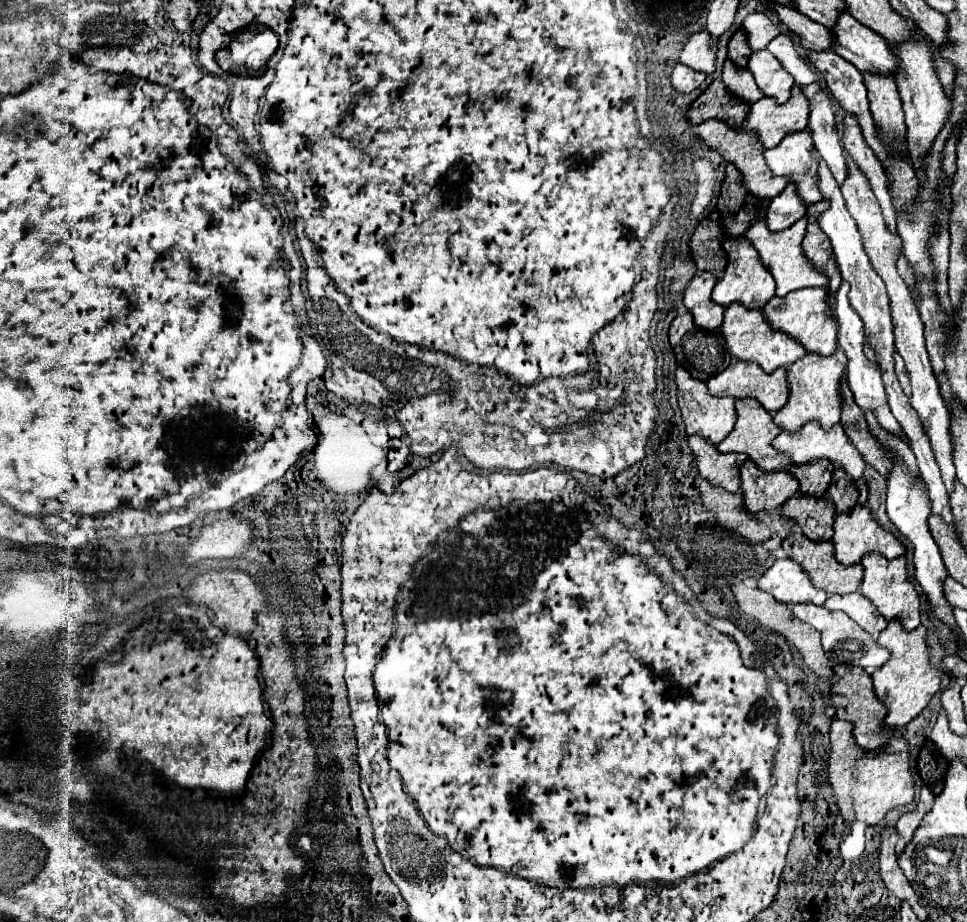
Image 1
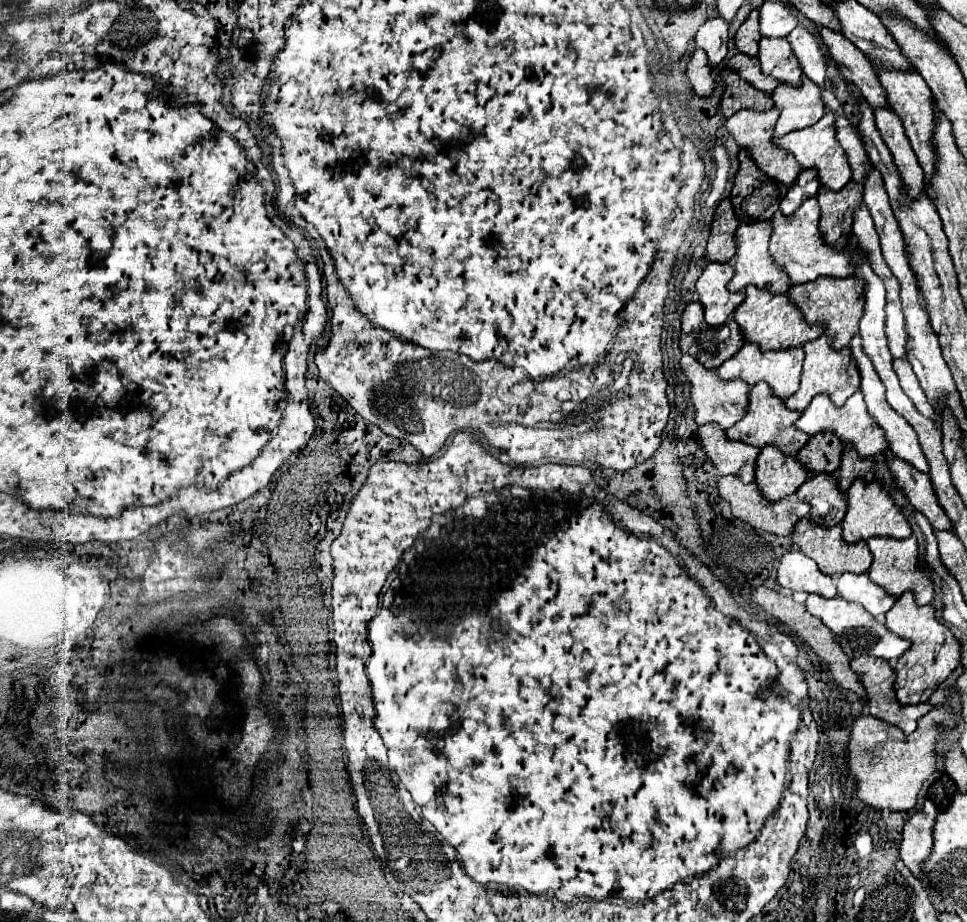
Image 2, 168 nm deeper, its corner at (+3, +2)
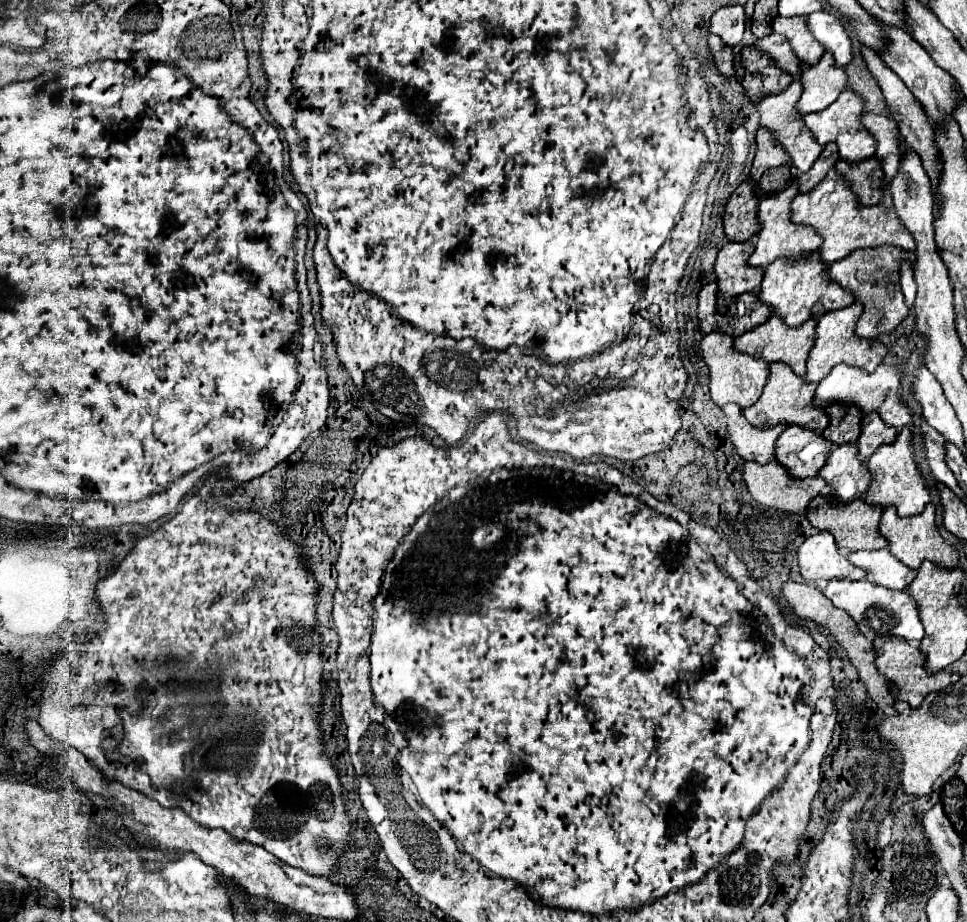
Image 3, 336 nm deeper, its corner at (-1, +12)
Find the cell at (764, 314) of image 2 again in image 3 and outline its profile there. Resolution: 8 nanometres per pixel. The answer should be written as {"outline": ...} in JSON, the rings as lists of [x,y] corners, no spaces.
{"outline":[[[814,252],[810,254],[810,260],[802,260],[802,264],[786,264],[786,260],[776,260],[774,264],[766,266],[764,280],[756,290],[756,296],[760,302],[770,306],[772,314],[782,318],[790,328],[796,328],[812,318],[818,320],[826,312],[846,308],[854,302],[854,296],[842,292],[838,284],[830,284],[830,280],[826,280],[826,264],[818,264],[818,260],[814,260]]]}

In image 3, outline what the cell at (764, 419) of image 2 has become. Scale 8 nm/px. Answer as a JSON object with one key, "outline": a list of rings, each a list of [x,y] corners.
{"outline":[[[774,362],[770,364],[770,376],[768,382],[764,386],[762,396],[758,398],[758,402],[746,410],[742,410],[742,416],[756,428],[772,428],[780,422],[786,424],[798,424],[804,430],[824,430],[828,426],[828,418],[822,412],[818,412],[818,408],[810,408],[812,398],[814,398],[814,384],[802,384],[802,378],[798,378],[790,366],[782,364],[782,362]]]}

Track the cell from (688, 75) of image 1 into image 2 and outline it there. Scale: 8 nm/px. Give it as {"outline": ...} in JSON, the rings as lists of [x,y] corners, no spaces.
{"outline":[[[698,48],[694,50],[694,56],[688,64],[688,80],[698,96],[710,96],[712,90],[716,88],[716,84],[712,80],[712,66],[706,58],[706,52],[702,52]]]}

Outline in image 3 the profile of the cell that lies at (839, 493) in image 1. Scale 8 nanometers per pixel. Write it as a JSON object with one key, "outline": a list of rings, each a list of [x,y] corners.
{"outline":[[[862,416],[860,422],[860,438],[858,438],[858,460],[866,462],[874,450],[878,446],[882,446],[884,442],[890,444],[892,440],[896,440],[898,430],[896,428],[886,428],[886,424],[882,424],[882,420],[878,420],[878,416]]]}

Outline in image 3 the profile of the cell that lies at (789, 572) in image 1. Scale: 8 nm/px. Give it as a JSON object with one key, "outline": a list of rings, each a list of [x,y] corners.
{"outline":[[[826,532],[808,536],[798,548],[798,568],[806,582],[812,580],[862,580],[866,572],[854,568],[840,554],[834,538]]]}

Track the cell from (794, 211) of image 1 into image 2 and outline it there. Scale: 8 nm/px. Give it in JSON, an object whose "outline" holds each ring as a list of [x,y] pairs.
{"outline":[[[810,168],[810,170],[802,170],[798,176],[798,182],[794,182],[794,186],[788,190],[788,194],[784,196],[784,200],[780,202],[780,210],[788,216],[792,214],[806,198],[816,196],[820,188],[820,178],[818,178],[818,170]]]}

